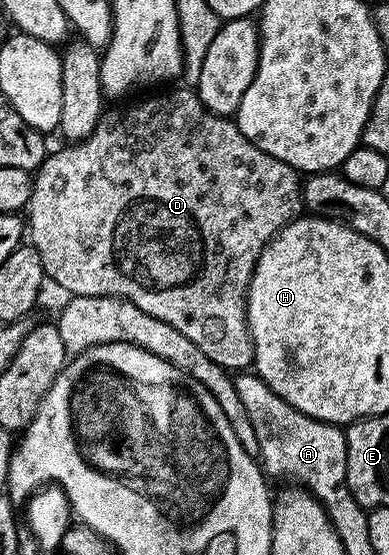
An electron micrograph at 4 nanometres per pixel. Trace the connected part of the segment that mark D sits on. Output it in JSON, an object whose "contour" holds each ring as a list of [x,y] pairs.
{"contour":[[[181,88],[175,93],[150,97],[119,113],[103,112],[92,135],[77,143],[67,144],[67,149],[58,149],[55,153],[53,150],[34,177],[28,206],[28,241],[40,255],[47,278],[51,282],[54,280],[60,288],[67,289],[67,294],[76,297],[122,297],[125,301],[136,303],[140,311],[148,311],[148,315],[168,323],[168,327],[176,327],[184,339],[192,339],[192,343],[196,343],[196,347],[200,347],[212,363],[227,371],[246,371],[254,364],[254,344],[246,318],[246,292],[266,244],[303,212],[304,181],[297,169],[260,151],[260,147],[252,144],[230,117],[208,111],[193,88]]]}

